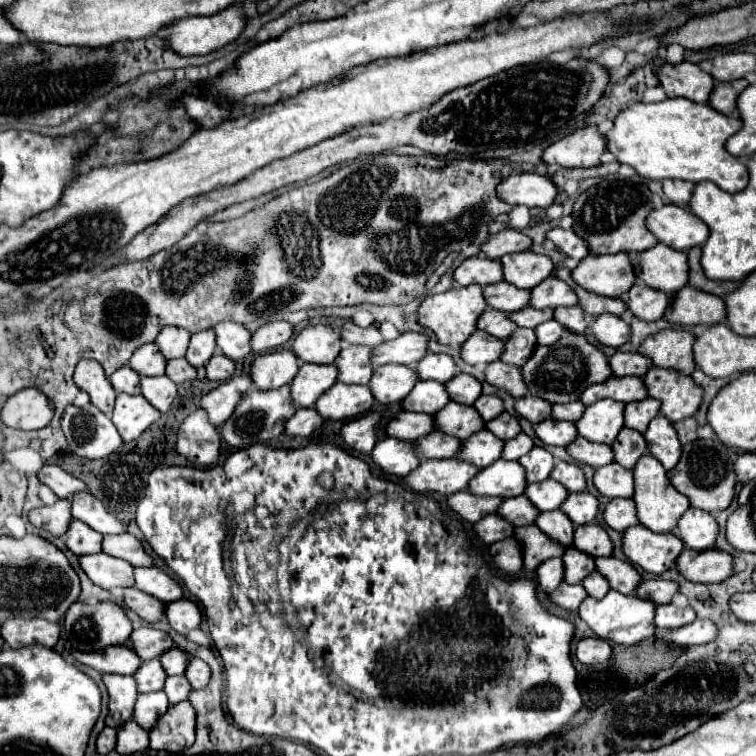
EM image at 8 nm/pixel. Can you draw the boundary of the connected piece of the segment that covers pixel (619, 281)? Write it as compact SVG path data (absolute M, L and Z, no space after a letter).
M587 255L573 271L573 281L589 293L605 297L623 297L635 283L629 255Z

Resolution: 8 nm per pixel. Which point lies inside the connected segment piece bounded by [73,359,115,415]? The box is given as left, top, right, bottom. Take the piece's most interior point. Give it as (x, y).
(89, 377)

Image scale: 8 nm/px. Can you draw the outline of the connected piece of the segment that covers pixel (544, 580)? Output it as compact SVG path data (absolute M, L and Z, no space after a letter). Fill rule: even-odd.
M553 557L549 561L543 561L537 567L537 583L545 593L551 593L557 589L557 585L563 581L563 561L559 557Z

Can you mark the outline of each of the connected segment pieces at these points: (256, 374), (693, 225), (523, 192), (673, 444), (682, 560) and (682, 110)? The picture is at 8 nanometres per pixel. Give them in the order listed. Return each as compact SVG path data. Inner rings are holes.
M273 351L253 359L249 377L261 391L279 389L293 381L299 371L299 361L291 351Z
M663 205L653 209L645 219L647 229L657 237L659 243L669 245L677 251L687 251L691 247L701 247L709 229L703 221L697 221L689 209L677 205Z
M513 173L497 185L497 197L509 205L545 209L555 201L557 187L549 177L535 173Z
M657 415L647 431L643 433L645 441L647 441L647 449L649 453L669 471L677 465L679 457L681 457L681 443L677 439L677 433L671 425L671 421L667 421L663 415Z
M683 549L675 561L675 569L693 583L719 583L733 575L733 557L719 549L707 549L693 553Z
M679 97L627 107L615 117L613 129L605 133L605 143L607 151L611 151L619 163L633 167L641 177L681 179L691 183L711 181L727 193L737 193L747 187L749 173L745 165L727 153L725 141L739 129L739 117L727 117L709 105Z

